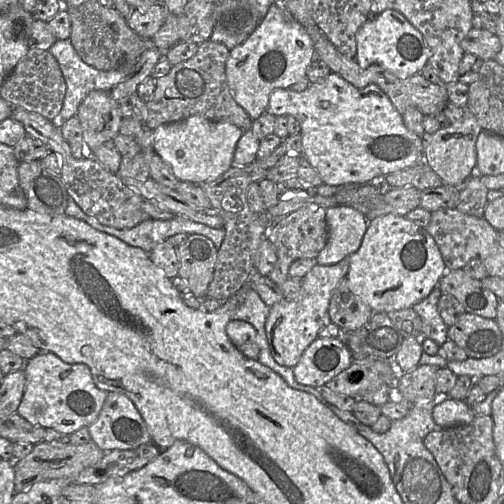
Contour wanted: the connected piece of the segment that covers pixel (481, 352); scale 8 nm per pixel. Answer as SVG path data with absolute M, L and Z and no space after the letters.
M464 313L458 321L448 327L448 339L454 341L467 354L468 358L487 358L495 355L502 346L503 336L495 319Z

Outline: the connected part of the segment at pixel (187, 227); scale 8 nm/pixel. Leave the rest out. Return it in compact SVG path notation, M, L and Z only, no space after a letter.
M70 197L64 214L82 220L93 228L110 234L130 246L141 248L147 253L169 237L179 233L203 235L214 243L217 250L225 237L224 229L212 228L182 216L175 216L172 219L147 219L133 228L117 229L103 225L85 214Z

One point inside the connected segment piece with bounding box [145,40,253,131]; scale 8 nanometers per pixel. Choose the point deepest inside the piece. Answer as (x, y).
(198, 86)

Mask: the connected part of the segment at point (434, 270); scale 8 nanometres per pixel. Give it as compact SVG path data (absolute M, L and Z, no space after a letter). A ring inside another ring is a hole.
M386 214L368 222L360 248L349 257L347 279L350 290L374 312L388 313L413 307L425 299L444 276L446 267L434 239L425 228L405 216Z

